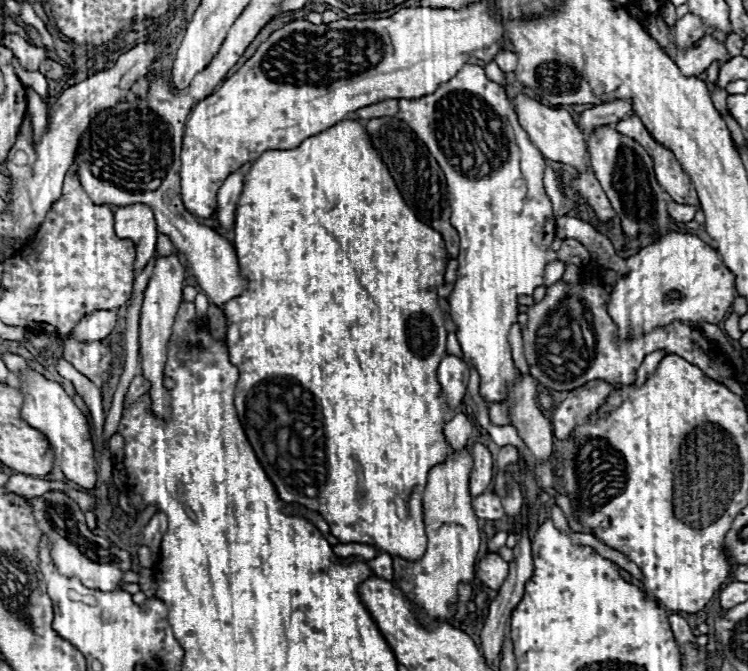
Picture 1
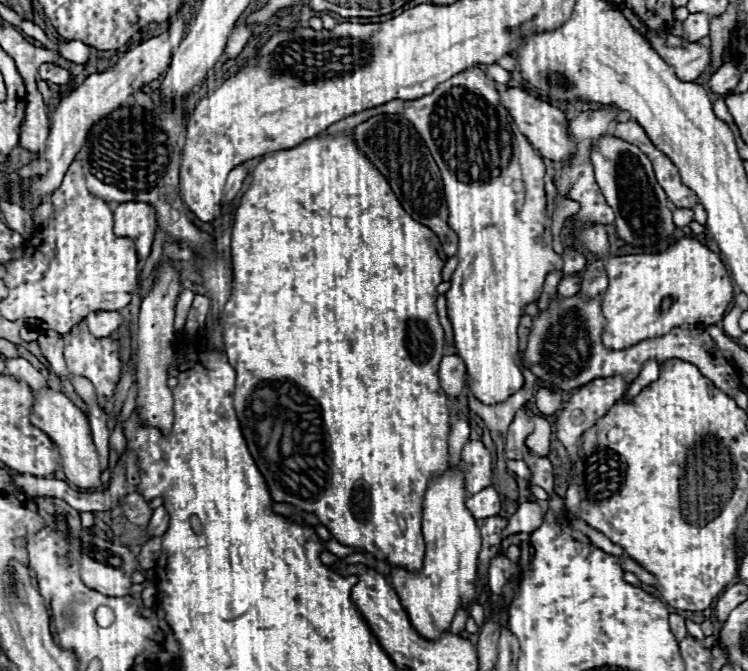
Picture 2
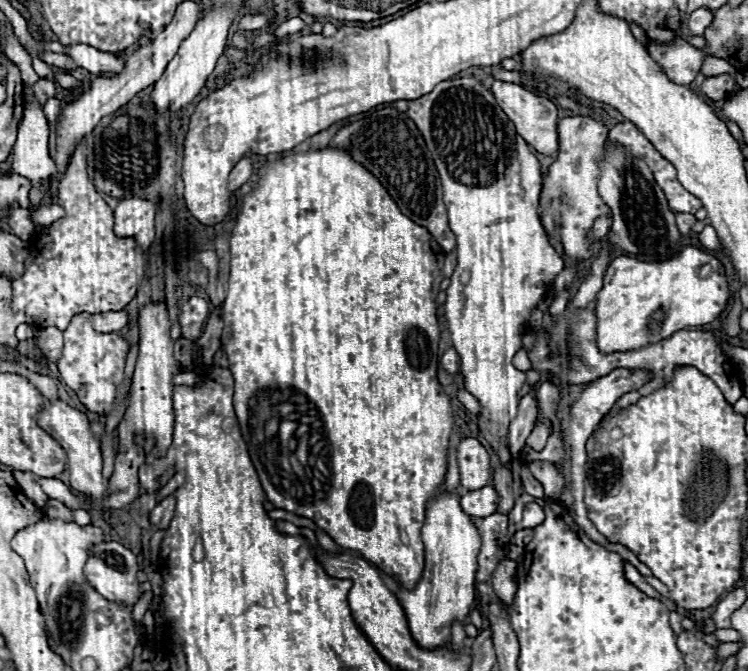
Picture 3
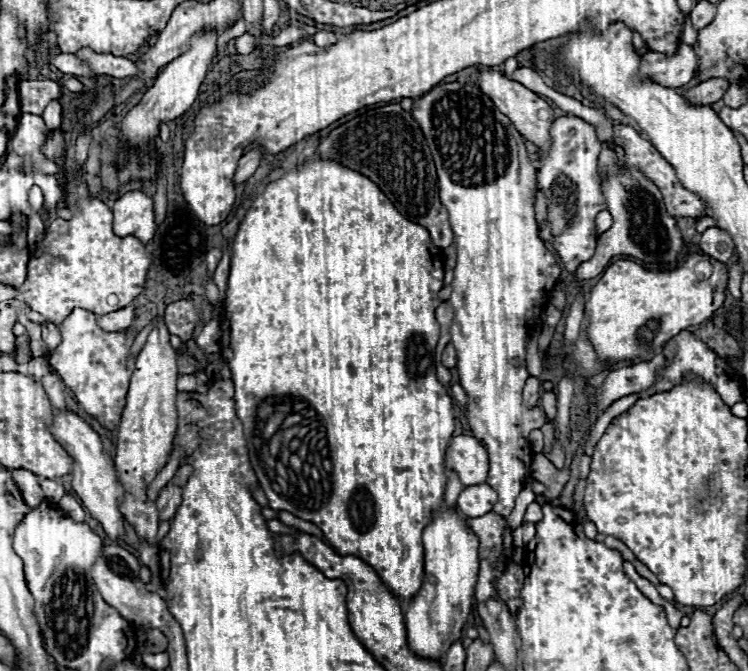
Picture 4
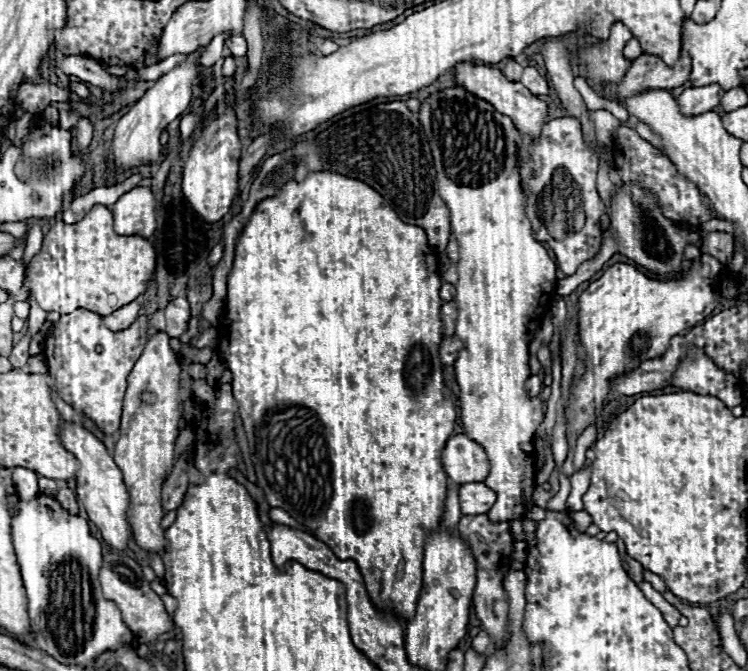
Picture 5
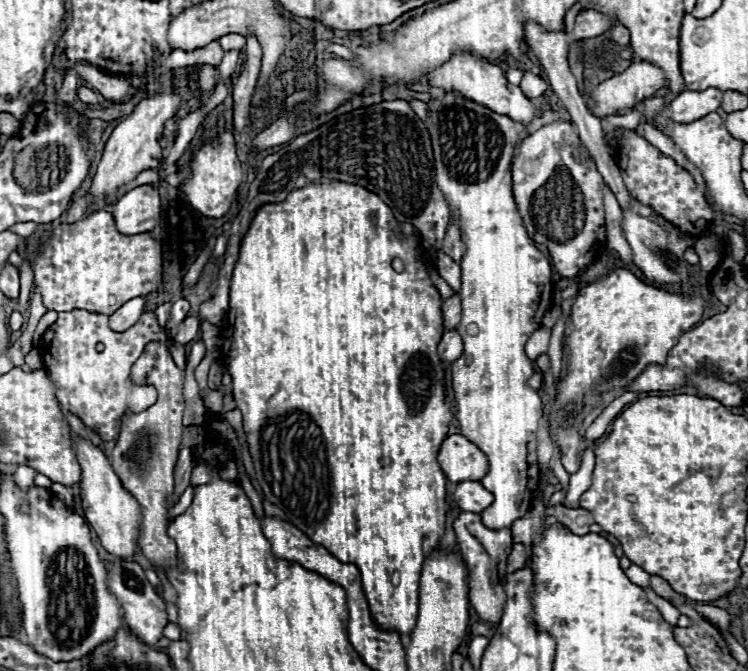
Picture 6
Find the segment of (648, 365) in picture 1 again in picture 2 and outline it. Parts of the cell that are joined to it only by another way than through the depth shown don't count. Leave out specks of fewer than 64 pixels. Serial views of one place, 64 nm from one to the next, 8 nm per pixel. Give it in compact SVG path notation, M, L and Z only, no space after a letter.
M648 360L648 362L642 366L642 370L640 370L638 378L636 378L636 380L630 384L626 398L634 398L636 394L640 394L644 386L648 386L650 382L654 382L654 380L658 378L658 372L660 372L658 362L656 362L656 360Z

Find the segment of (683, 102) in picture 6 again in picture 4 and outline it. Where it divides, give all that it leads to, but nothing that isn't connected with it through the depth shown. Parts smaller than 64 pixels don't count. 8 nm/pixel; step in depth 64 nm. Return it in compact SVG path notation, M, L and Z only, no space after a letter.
M710 78L706 82L700 82L696 88L688 90L686 98L698 106L710 106L718 102L728 92L728 88L730 88L730 82L726 78Z

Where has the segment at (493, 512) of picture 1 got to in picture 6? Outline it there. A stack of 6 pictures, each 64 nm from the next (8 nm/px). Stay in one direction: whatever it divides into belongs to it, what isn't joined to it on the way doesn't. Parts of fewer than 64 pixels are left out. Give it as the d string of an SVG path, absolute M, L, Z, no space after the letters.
M458 482L454 500L460 506L460 510L480 514L482 510L486 510L492 504L494 496L480 482Z

